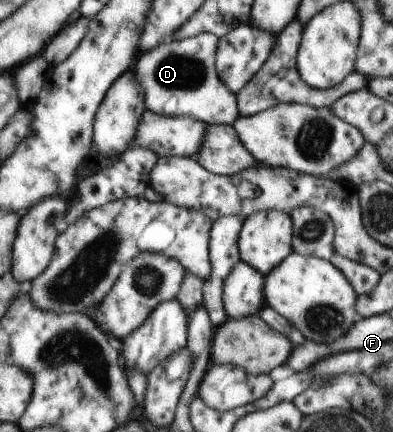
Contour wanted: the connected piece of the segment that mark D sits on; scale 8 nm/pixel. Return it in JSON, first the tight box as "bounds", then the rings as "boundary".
{"bounds":[134,33,239,125],"boundary":[[[201,33],[194,37],[187,37],[182,41],[172,41],[160,45],[148,53],[144,53],[134,67],[136,81],[144,89],[144,105],[148,111],[156,115],[190,116],[207,124],[231,125],[236,123],[239,116],[237,97],[220,81],[215,66],[218,40],[213,33]]]}

